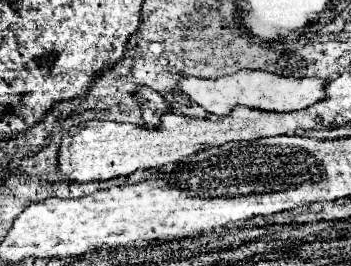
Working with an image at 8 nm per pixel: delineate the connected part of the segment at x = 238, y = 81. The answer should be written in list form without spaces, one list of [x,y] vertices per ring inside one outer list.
[[[240,70],[236,74],[228,74],[218,80],[202,80],[194,76],[180,80],[182,92],[188,94],[190,100],[200,104],[204,110],[216,116],[228,116],[234,110],[234,106],[272,110],[272,112],[304,110],[326,98],[324,86],[326,82],[322,78],[288,78],[262,70]]]

